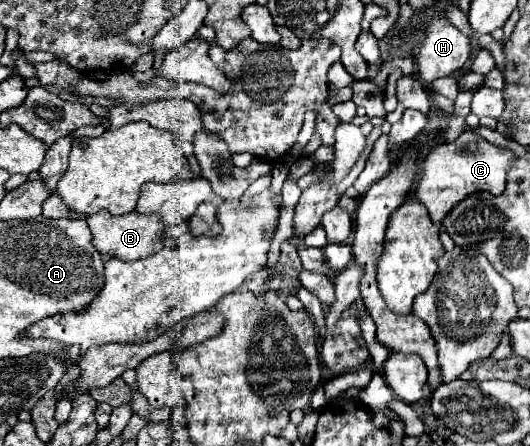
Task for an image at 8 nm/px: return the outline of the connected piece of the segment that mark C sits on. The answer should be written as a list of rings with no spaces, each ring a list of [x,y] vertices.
[[[462,133],[456,141],[436,145],[422,157],[422,177],[414,191],[414,199],[426,205],[434,225],[440,225],[444,215],[470,193],[502,193],[506,187],[506,171],[512,157],[514,153],[510,149],[496,147],[474,133]]]

